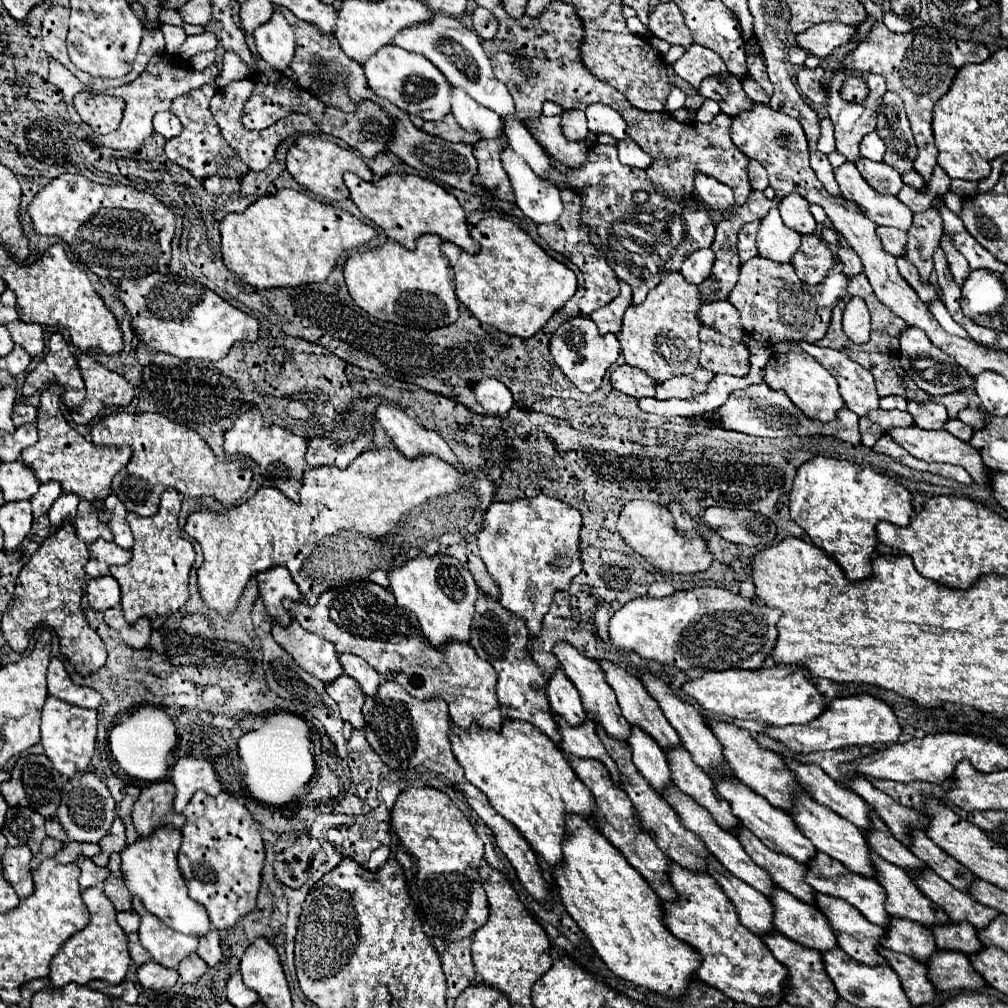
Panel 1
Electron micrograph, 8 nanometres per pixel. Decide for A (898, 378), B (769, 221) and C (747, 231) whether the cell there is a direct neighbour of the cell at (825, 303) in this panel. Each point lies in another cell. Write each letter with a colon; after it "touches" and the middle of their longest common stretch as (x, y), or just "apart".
A: touches (832, 310)
B: touches (772, 260)
C: touches (748, 260)

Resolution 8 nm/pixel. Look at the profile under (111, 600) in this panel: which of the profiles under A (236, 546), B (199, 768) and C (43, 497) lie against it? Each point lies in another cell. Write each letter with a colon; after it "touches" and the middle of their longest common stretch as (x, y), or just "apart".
A: apart
B: apart
C: apart

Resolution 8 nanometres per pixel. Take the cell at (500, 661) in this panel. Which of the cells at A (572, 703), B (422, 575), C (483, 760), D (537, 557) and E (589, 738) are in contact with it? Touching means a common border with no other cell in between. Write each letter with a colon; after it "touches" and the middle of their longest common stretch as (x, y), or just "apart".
A: touches (547, 697)
B: touches (472, 616)
C: touches (535, 728)
D: touches (515, 614)
E: touches (557, 728)

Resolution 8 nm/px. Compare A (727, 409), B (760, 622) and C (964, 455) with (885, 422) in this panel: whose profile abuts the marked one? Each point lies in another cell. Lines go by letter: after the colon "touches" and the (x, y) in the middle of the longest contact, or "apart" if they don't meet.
A: touches (859, 430)
B: apart
C: touches (898, 427)

